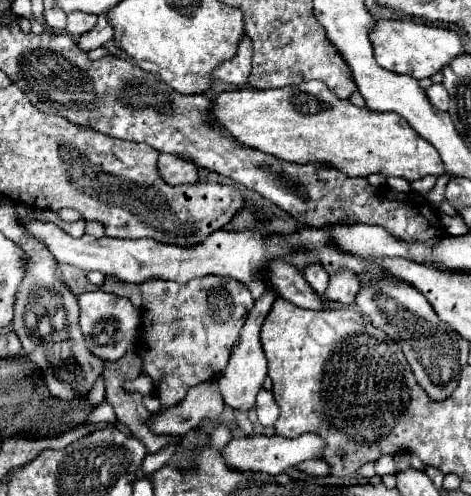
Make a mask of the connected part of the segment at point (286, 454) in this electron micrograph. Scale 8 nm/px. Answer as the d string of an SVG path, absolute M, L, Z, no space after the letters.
M304 433L296 439L288 439L288 437L280 437L280 435L274 435L274 437L252 435L252 437L232 439L222 451L222 455L230 467L242 469L242 471L264 471L270 475L278 475L308 459L322 459L322 453L324 453L324 439L320 439L316 433Z

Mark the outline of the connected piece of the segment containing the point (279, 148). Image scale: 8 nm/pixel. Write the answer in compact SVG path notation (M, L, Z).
M304 81L268 91L226 91L216 97L212 113L240 143L278 155L278 159L294 163L326 159L330 167L348 177L378 173L384 177L404 177L410 183L426 175L446 175L438 151L418 137L400 115L374 115L366 107L356 107L350 99L338 99L322 81Z

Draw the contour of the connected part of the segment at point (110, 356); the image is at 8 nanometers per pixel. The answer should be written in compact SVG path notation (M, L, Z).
M90 291L78 295L80 307L80 329L86 337L88 349L106 361L118 361L124 353L132 351L140 329L140 311L126 299L104 291Z

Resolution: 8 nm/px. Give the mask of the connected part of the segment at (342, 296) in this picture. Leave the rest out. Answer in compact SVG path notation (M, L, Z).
M340 267L338 271L334 271L330 275L330 281L328 281L328 289L324 293L324 297L328 301L340 301L340 303L352 303L354 301L354 295L358 293L358 287L360 287L360 281L358 281L358 275L354 271L350 271L348 267Z

